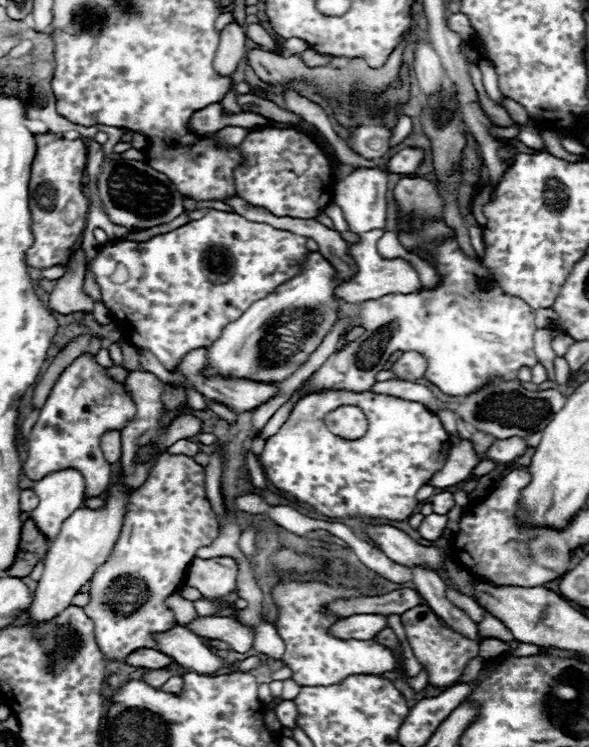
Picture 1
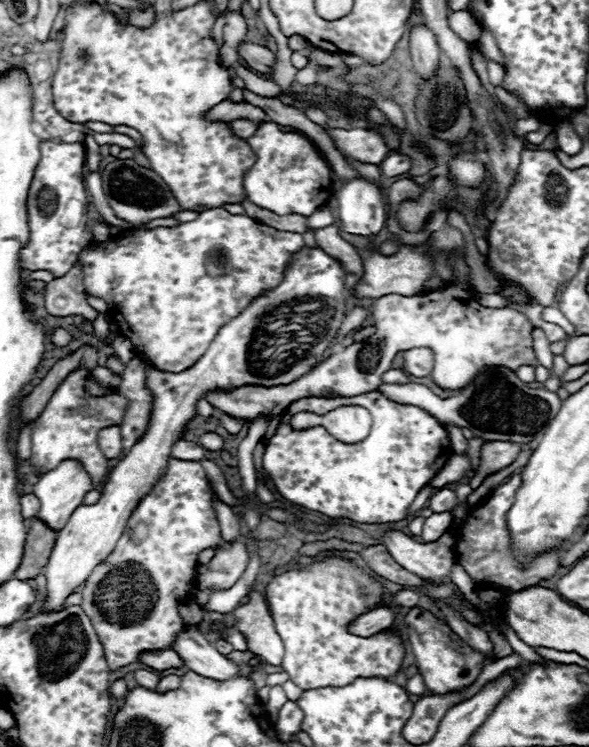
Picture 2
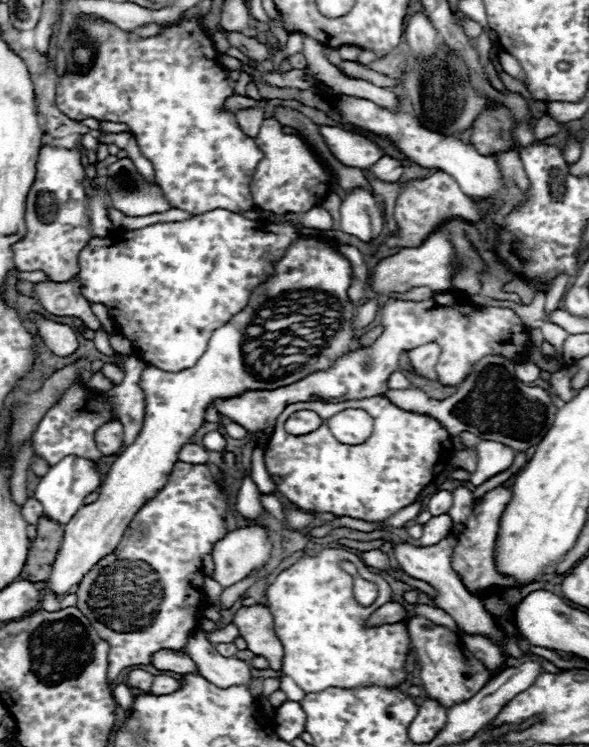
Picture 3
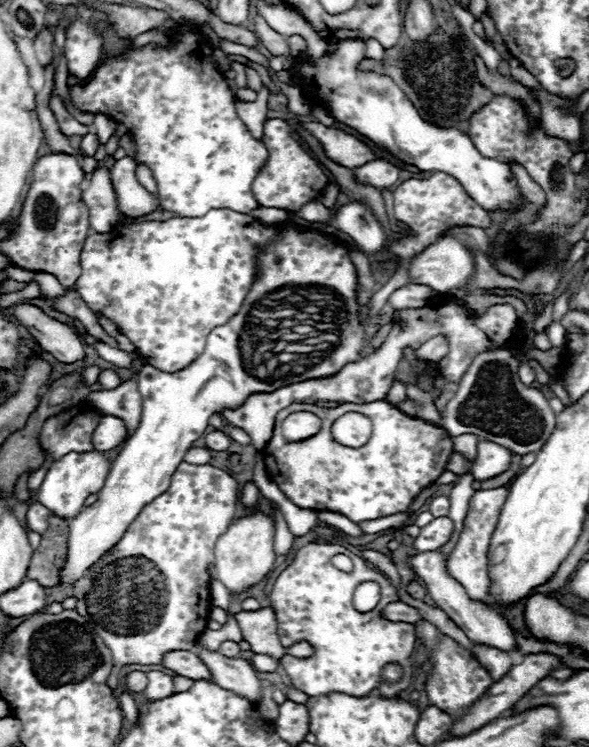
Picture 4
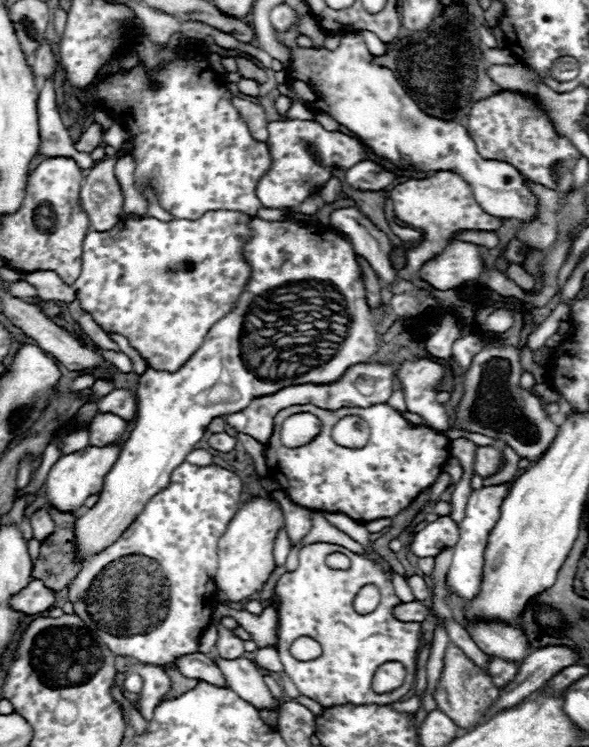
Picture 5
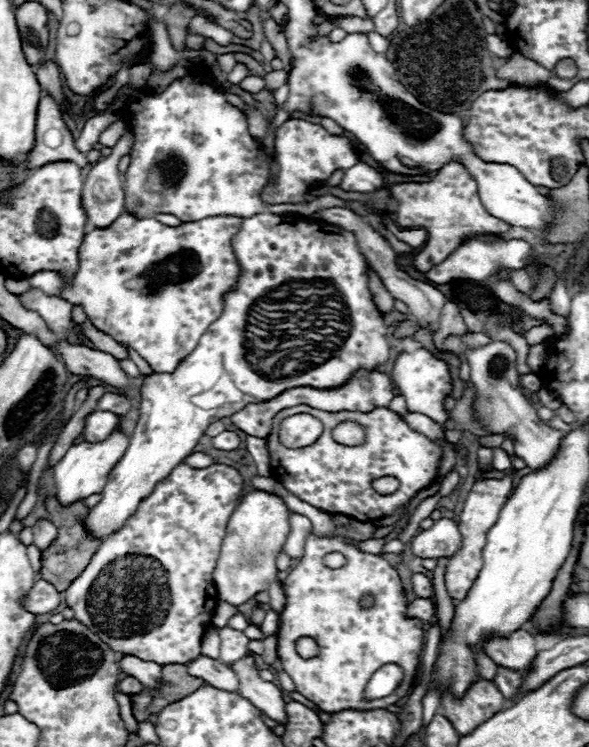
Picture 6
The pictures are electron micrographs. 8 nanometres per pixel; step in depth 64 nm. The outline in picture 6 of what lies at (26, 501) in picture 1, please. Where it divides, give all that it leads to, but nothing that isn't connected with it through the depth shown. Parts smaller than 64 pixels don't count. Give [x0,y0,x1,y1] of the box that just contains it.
[34,520,58,550]

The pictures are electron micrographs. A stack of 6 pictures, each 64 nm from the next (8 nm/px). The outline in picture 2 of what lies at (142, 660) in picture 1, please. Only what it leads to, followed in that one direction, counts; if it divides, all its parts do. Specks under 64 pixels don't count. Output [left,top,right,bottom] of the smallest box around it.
[142,648,184,670]

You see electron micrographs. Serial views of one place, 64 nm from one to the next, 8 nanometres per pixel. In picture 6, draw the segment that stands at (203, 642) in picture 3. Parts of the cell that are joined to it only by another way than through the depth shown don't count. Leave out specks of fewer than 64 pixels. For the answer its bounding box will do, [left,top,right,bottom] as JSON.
[232,656,288,724]

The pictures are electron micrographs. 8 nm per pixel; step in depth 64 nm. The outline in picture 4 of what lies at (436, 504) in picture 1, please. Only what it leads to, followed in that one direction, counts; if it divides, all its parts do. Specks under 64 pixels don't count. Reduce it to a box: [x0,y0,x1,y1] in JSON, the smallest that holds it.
[430,496,450,516]

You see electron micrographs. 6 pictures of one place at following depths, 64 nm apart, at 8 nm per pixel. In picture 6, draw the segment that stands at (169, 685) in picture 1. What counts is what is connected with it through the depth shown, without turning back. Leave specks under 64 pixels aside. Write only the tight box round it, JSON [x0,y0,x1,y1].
[120,654,162,688]

